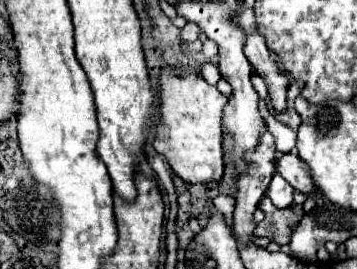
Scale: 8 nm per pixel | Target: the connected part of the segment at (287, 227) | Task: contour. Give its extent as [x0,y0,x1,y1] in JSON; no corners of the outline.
[255,197,305,245]

